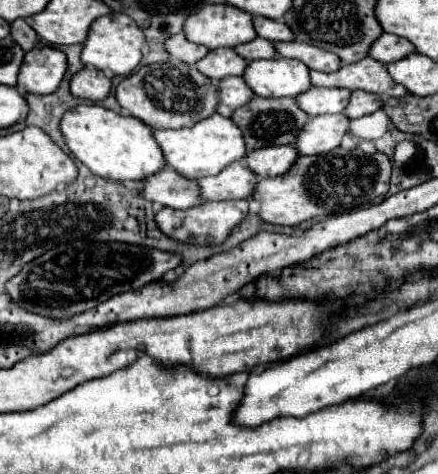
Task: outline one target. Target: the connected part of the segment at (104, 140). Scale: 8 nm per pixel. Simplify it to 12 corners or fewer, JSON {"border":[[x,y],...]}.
{"border":[[100,105],[66,111],[70,153],[94,175],[138,181],[166,163],[152,129]]}

